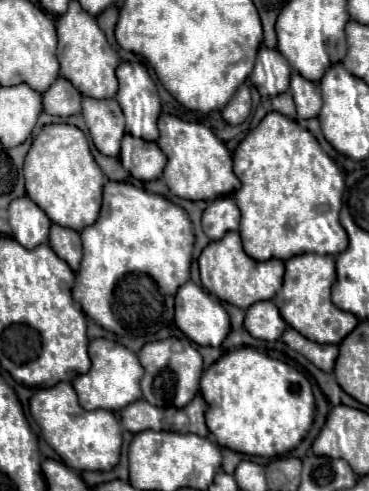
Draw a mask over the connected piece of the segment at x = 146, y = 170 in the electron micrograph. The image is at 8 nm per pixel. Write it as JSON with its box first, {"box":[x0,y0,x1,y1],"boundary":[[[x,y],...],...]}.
{"box":[121,134,165,180],"boundary":[[[131,134],[123,136],[121,142],[121,164],[137,180],[155,180],[165,168],[165,154],[155,142],[145,142],[133,138]]]}

